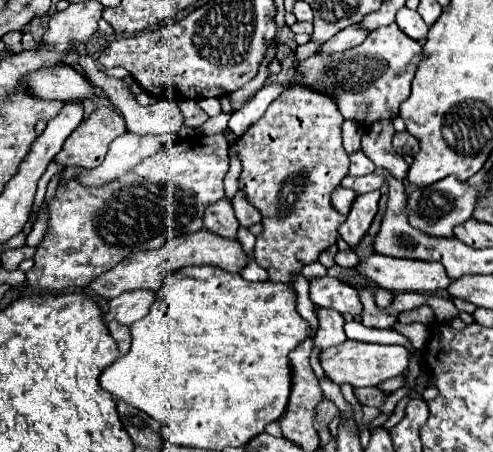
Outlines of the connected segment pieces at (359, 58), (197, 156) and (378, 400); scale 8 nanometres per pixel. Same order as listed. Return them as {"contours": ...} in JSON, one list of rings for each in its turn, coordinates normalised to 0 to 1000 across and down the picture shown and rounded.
{"contours":[[[[803,53],[755,66],[746,84],[702,115],[629,124],[609,137],[600,159],[613,159],[613,186],[682,217],[702,265],[742,274],[742,265],[791,265],[807,257],[811,230],[832,212],[832,186],[860,133],[860,111],[848,88],[832,88]]],[[[398,296],[385,310],[353,310],[325,327],[320,341],[300,345],[256,389],[219,403],[203,416],[174,416],[150,398],[138,412],[118,416],[97,473],[97,513],[77,540],[69,562],[69,593],[53,602],[57,628],[77,650],[122,646],[134,637],[170,637],[195,611],[231,593],[247,571],[276,553],[312,553],[325,549],[337,531],[349,531],[369,518],[389,518],[410,509],[410,478],[422,451],[434,451],[454,438],[454,389],[462,381],[462,310],[454,296]]],[[[722,858],[718,867],[726,889],[734,889],[734,898],[763,898],[763,903],[771,903],[791,876],[791,867],[775,867],[771,858]]]]}

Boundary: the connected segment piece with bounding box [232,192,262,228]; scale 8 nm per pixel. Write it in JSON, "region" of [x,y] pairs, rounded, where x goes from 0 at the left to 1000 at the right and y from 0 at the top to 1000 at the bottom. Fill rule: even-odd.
{"region":[[[479,425],[479,434],[471,438],[471,460],[475,460],[479,482],[491,504],[507,504],[511,496],[523,496],[531,487],[531,473],[523,469],[523,460],[503,451],[491,425]]]}

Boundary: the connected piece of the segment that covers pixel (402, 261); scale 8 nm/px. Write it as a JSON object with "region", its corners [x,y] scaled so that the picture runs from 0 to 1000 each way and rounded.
{"region":[[[755,562],[751,571],[734,575],[726,584],[726,597],[755,619],[759,628],[767,628],[771,637],[783,642],[836,642],[836,646],[888,646],[888,642],[905,642],[913,633],[913,624],[921,624],[913,611],[905,611],[905,597],[897,593],[897,584],[888,580],[860,580],[860,575],[828,575],[828,571],[791,571],[791,566],[775,566],[775,562]]]}

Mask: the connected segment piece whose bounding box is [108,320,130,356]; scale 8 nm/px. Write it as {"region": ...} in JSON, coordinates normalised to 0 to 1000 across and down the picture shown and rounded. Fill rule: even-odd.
{"region":[[[227,708],[227,712],[219,712],[219,730],[223,730],[223,743],[235,752],[243,783],[252,788],[264,774],[264,735],[260,735],[260,726],[243,721],[235,708]]]}

